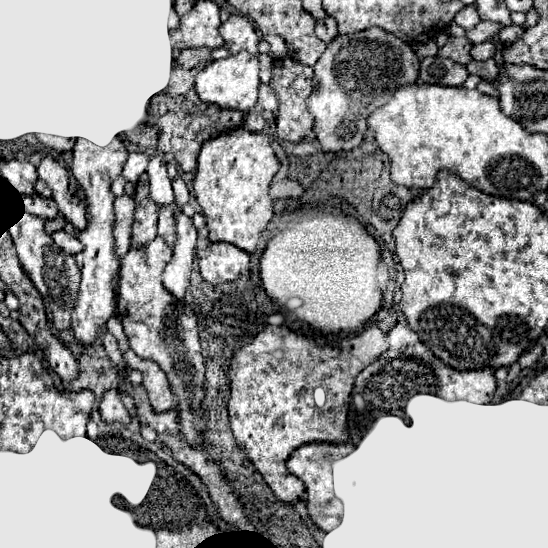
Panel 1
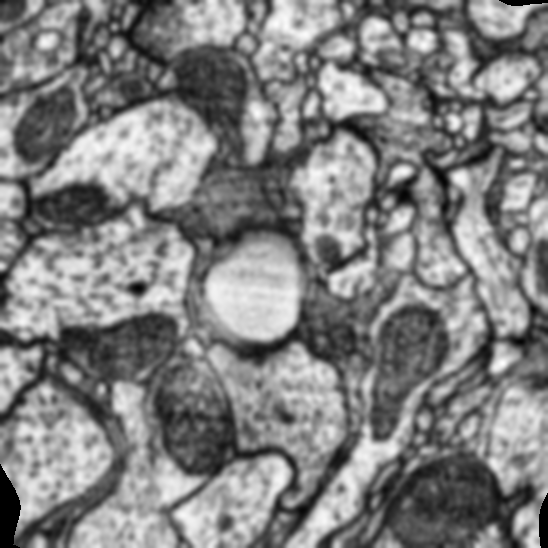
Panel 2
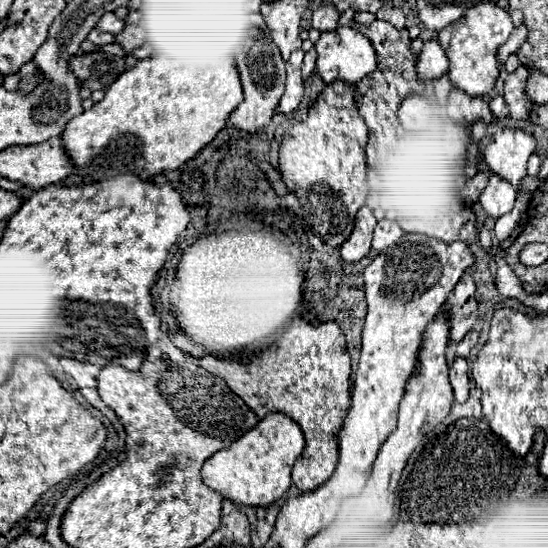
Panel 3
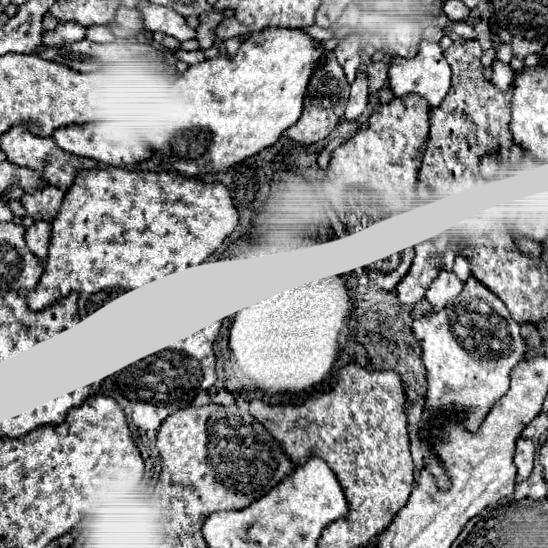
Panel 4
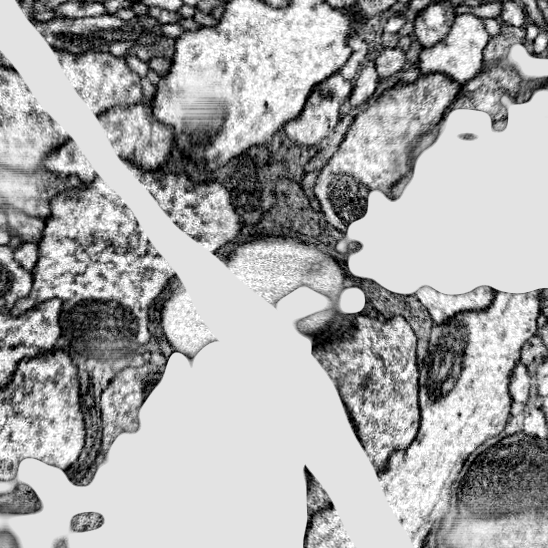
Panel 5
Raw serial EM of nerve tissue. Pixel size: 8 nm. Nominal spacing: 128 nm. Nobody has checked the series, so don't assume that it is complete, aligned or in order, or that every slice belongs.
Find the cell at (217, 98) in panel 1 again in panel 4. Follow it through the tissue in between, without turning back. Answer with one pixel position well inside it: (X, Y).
(428, 74)

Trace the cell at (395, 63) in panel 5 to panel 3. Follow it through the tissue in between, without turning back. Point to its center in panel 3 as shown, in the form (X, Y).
(309, 63)

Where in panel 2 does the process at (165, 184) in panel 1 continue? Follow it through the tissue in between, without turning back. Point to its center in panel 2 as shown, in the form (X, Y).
(401, 218)

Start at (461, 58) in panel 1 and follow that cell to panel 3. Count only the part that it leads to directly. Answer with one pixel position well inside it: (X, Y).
(134, 36)

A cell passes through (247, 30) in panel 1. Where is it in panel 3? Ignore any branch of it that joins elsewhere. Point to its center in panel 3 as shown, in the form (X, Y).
(325, 18)

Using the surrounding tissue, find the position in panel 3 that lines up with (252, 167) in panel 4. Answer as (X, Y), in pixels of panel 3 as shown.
(204, 158)

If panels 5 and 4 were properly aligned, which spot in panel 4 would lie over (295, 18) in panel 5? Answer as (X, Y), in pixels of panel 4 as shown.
(295, 32)

